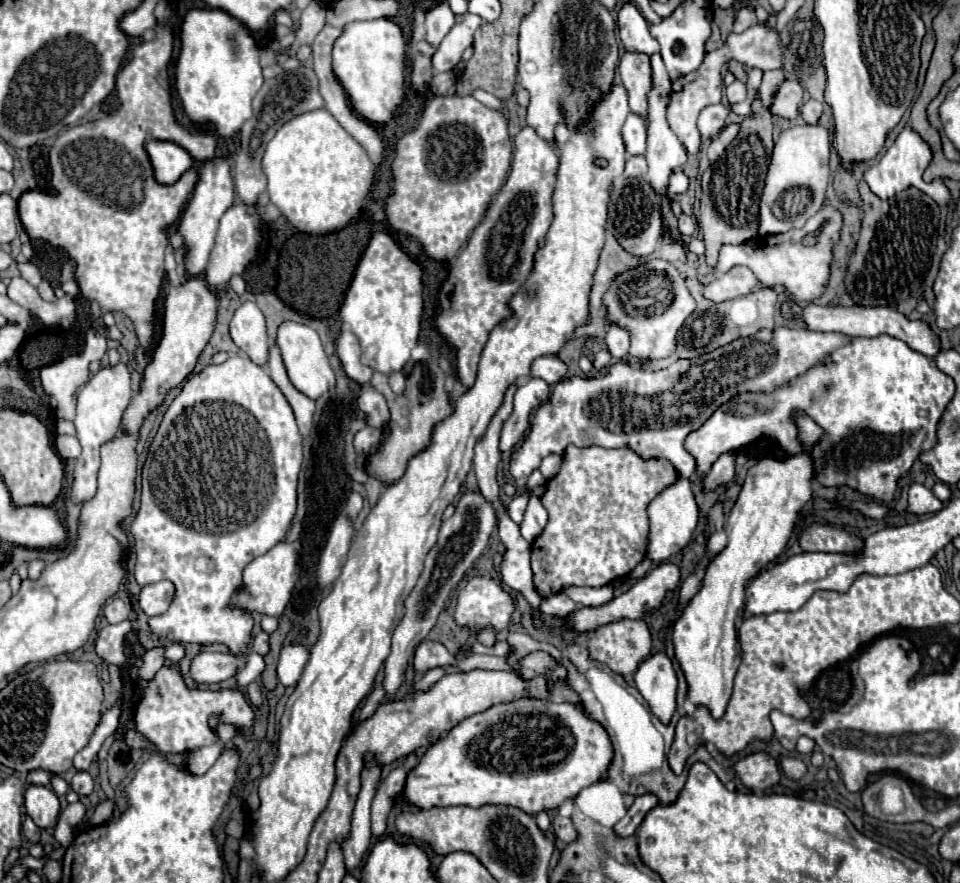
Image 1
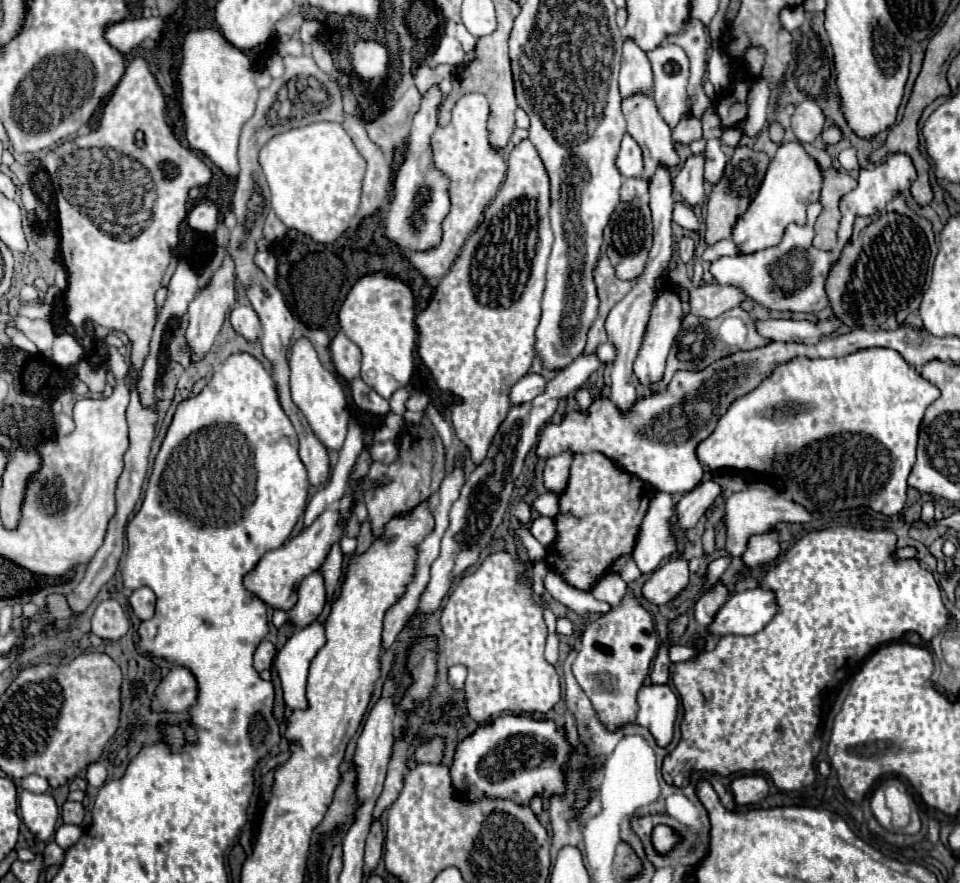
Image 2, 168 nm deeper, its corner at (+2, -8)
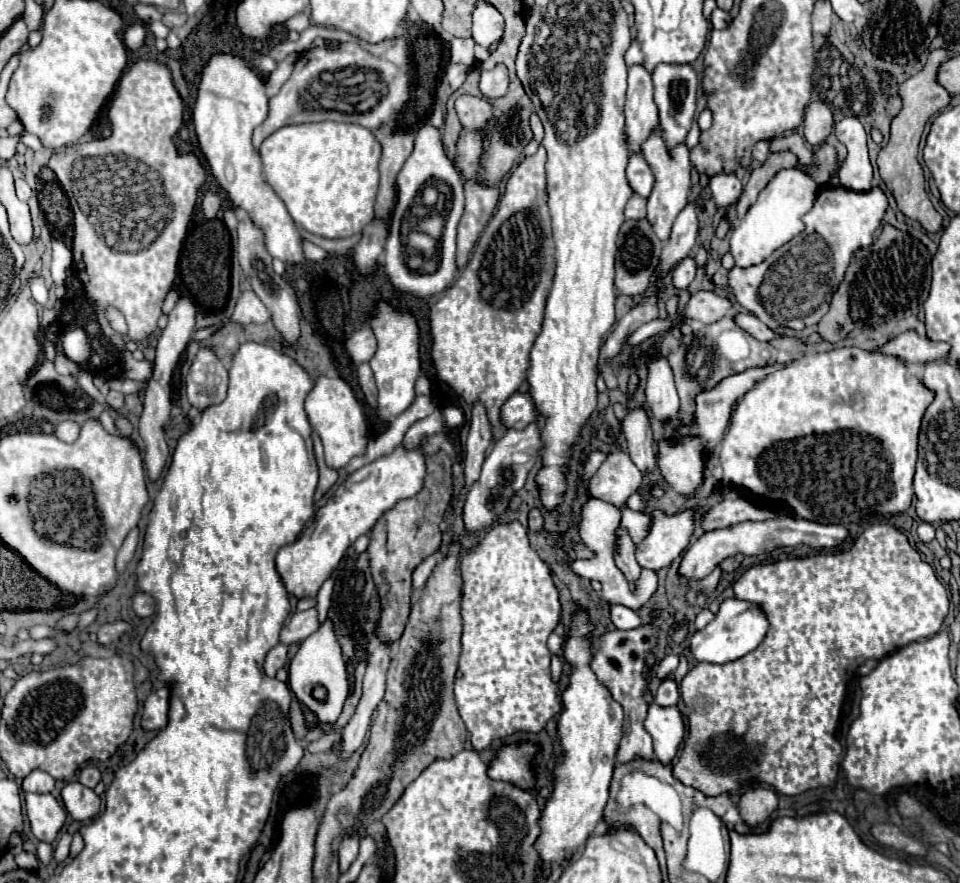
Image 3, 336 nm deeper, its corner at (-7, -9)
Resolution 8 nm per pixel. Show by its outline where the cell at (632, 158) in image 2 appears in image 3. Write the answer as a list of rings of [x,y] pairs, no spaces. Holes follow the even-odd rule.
[[[633,151],[629,155],[629,165],[627,165],[627,181],[633,187],[635,193],[649,197],[651,187],[653,187],[653,173],[647,161],[643,159],[641,151]]]

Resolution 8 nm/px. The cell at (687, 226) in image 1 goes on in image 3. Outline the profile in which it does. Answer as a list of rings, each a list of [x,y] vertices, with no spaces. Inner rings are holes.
[[[693,257],[683,259],[683,261],[677,265],[675,273],[673,273],[673,285],[675,285],[677,289],[687,289],[687,287],[691,285],[691,281],[695,279],[695,271],[697,271],[695,259],[693,259]]]

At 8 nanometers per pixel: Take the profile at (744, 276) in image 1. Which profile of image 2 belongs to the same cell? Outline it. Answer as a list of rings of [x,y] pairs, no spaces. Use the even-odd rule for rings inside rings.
[[[704,284],[690,292],[690,312],[700,318],[718,318],[720,314],[740,306],[744,294],[734,286]]]

